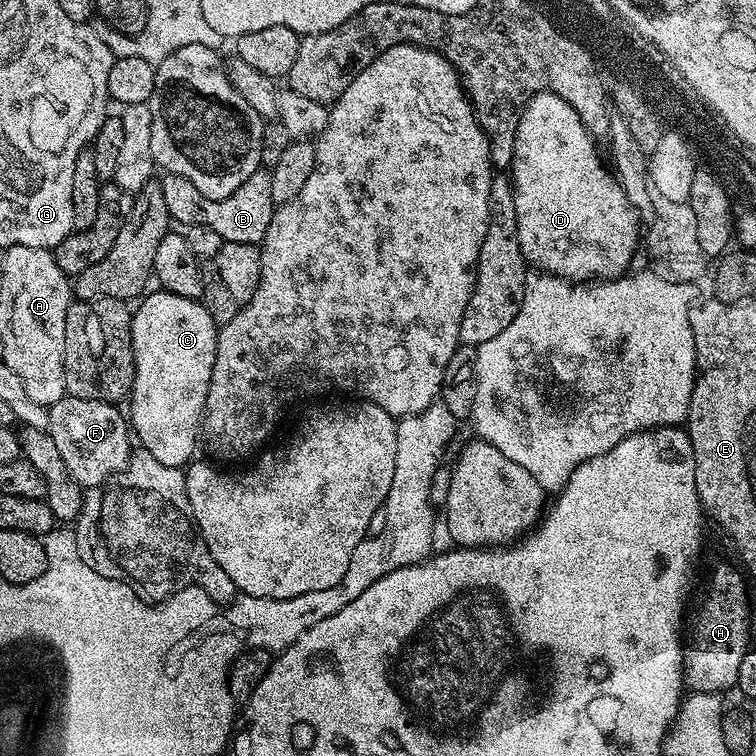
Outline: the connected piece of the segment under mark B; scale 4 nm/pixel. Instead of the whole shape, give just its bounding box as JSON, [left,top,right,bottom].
[159,170,278,246]

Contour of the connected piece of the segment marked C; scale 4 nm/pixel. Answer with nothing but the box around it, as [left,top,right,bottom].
[130,291,218,468]

